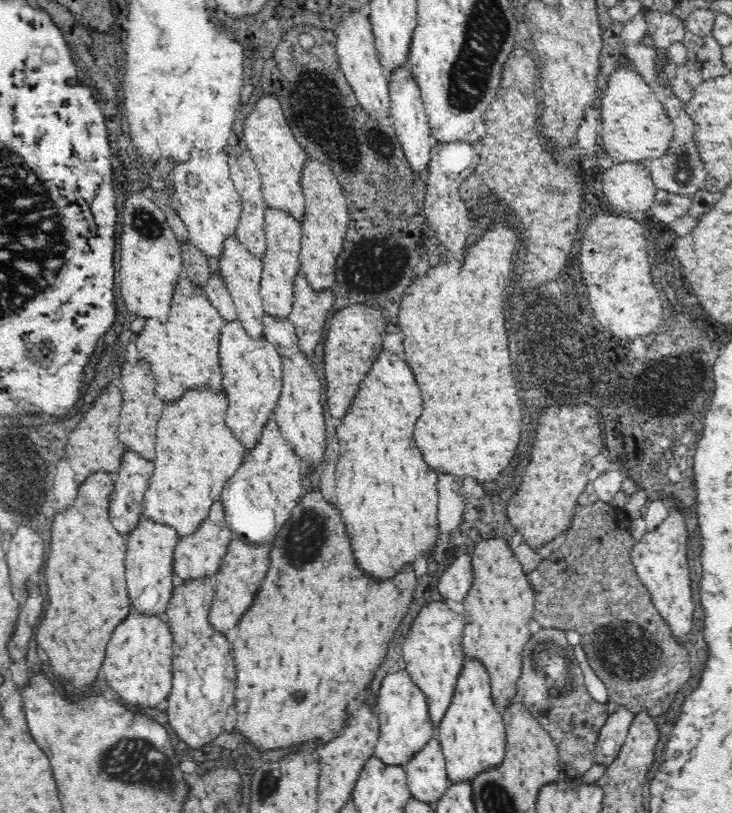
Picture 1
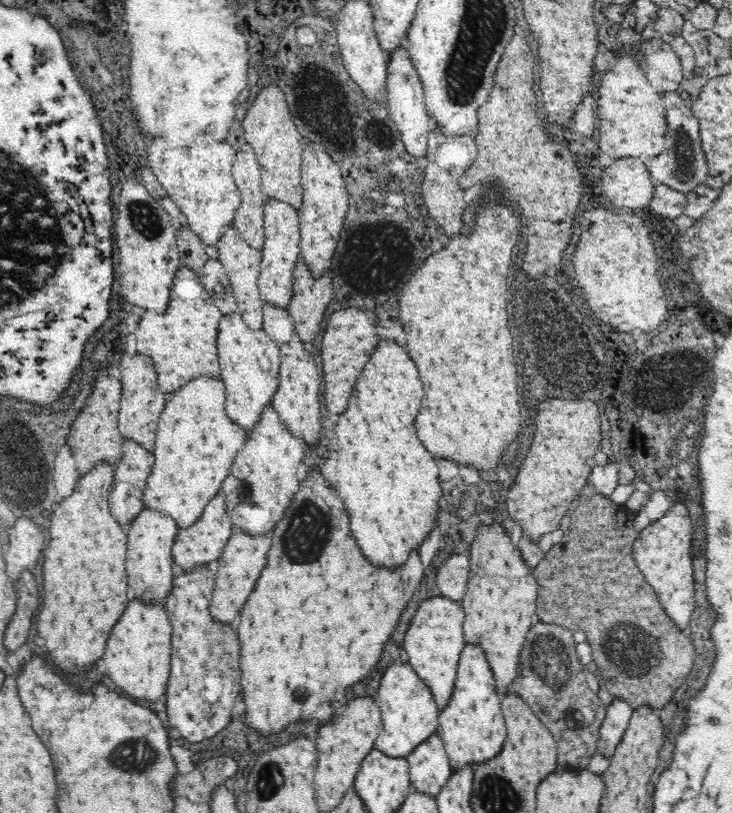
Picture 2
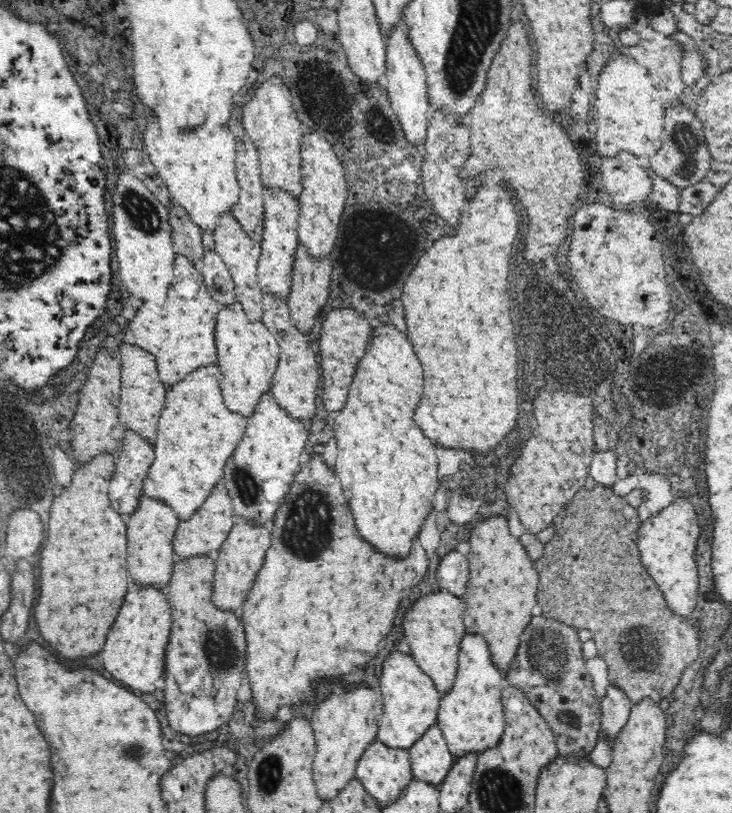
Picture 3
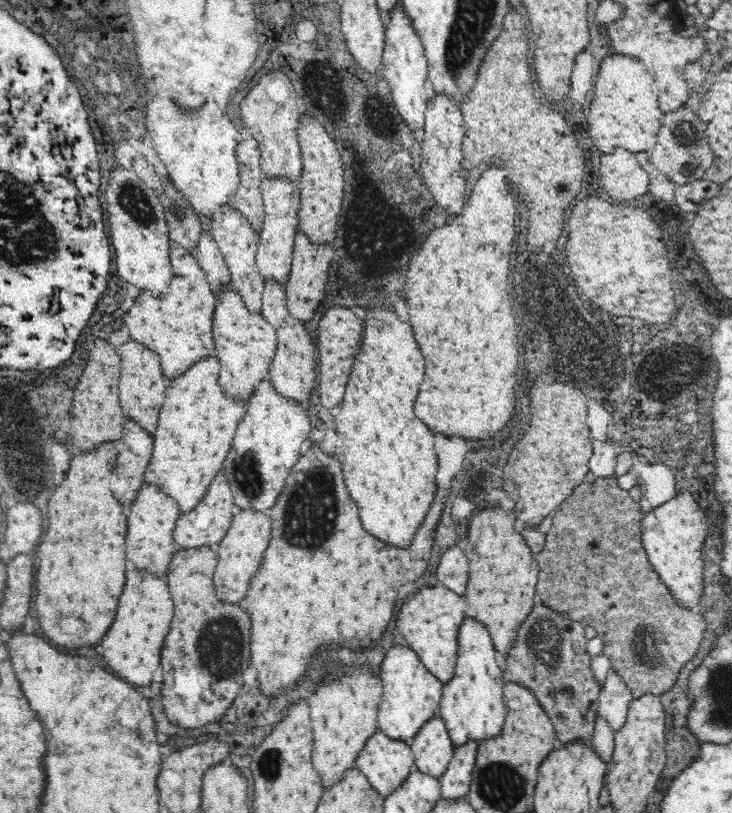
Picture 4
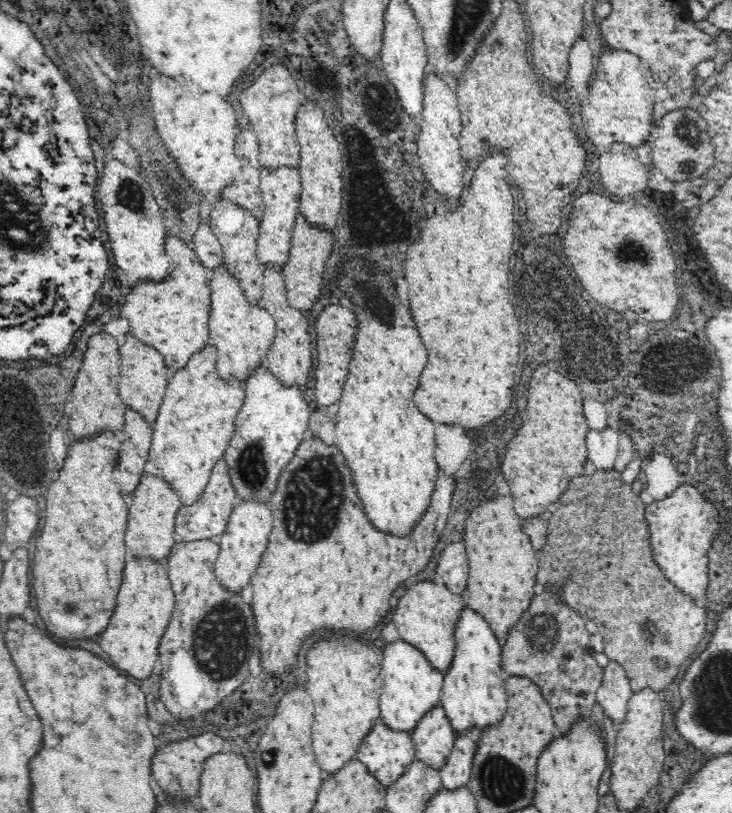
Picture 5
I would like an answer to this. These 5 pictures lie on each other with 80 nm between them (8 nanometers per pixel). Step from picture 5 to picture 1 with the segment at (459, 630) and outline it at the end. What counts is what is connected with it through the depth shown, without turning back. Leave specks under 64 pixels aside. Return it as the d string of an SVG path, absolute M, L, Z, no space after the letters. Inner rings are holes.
M465 655L458 673L451 703L436 728L444 756L446 772L451 783L471 780L484 769L497 765L505 753L506 727L503 712L492 695L488 669L478 657Z

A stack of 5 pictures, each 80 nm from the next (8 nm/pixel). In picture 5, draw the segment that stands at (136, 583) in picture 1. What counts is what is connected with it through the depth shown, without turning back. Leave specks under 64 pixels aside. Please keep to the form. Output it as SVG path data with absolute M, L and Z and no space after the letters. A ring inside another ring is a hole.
M144 472L140 484L132 492L130 498L130 516L126 528L126 546L130 550L138 550L138 554L154 554L154 558L166 558L175 543L175 516L182 506L178 491L172 488L164 478Z

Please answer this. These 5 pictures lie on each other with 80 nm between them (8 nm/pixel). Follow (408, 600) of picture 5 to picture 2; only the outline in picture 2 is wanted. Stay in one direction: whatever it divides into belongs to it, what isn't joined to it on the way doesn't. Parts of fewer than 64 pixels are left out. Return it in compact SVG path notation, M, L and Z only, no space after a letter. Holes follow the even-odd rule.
M444 595L434 596L419 604L403 640L402 646L408 654L408 662L432 689L438 712L450 700L453 693L457 666L464 648L462 624L464 624L462 604Z

